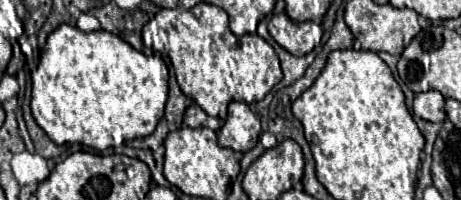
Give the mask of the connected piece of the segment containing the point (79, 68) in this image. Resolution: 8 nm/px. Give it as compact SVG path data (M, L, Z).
M60 25L48 35L37 68L31 73L31 82L31 112L44 133L58 145L82 143L98 151L150 135L164 117L168 97L168 67L160 55L148 57L114 33L102 29L84 33L70 25Z

